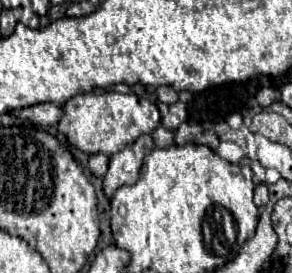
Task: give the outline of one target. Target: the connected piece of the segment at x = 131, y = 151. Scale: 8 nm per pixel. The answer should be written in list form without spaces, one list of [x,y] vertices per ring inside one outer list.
[[[140,136],[134,144],[126,146],[124,150],[116,152],[110,158],[110,166],[104,176],[104,194],[108,200],[114,198],[114,192],[120,186],[132,186],[138,180],[146,150],[150,152],[152,148],[154,148],[152,136]]]

